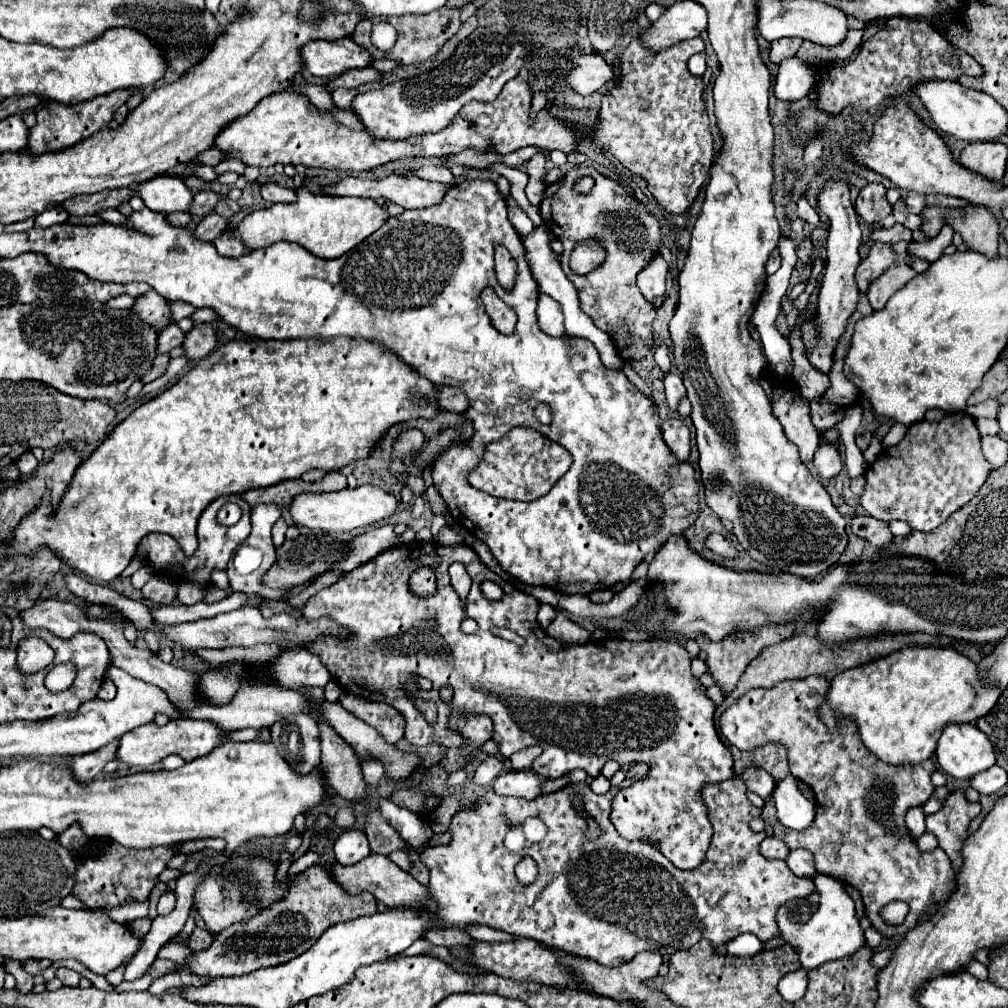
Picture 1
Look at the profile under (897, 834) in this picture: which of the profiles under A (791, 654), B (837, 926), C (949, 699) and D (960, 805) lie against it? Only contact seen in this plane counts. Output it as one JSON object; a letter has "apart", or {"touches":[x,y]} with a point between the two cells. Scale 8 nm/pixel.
{"A":{"touches":[765,687]},"B":{"touches":[832,876]},"C":{"touches":[858,735]},"D":{"touches":[948,858]}}

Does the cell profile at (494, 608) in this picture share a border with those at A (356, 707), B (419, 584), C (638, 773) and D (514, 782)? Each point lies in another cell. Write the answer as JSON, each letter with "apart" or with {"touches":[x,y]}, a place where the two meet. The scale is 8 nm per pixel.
{"A":{"touches":[381,703]},"B":{"touches":[435,581]},"C":{"touches":[640,779]},"D":{"touches":[536,773]}}

